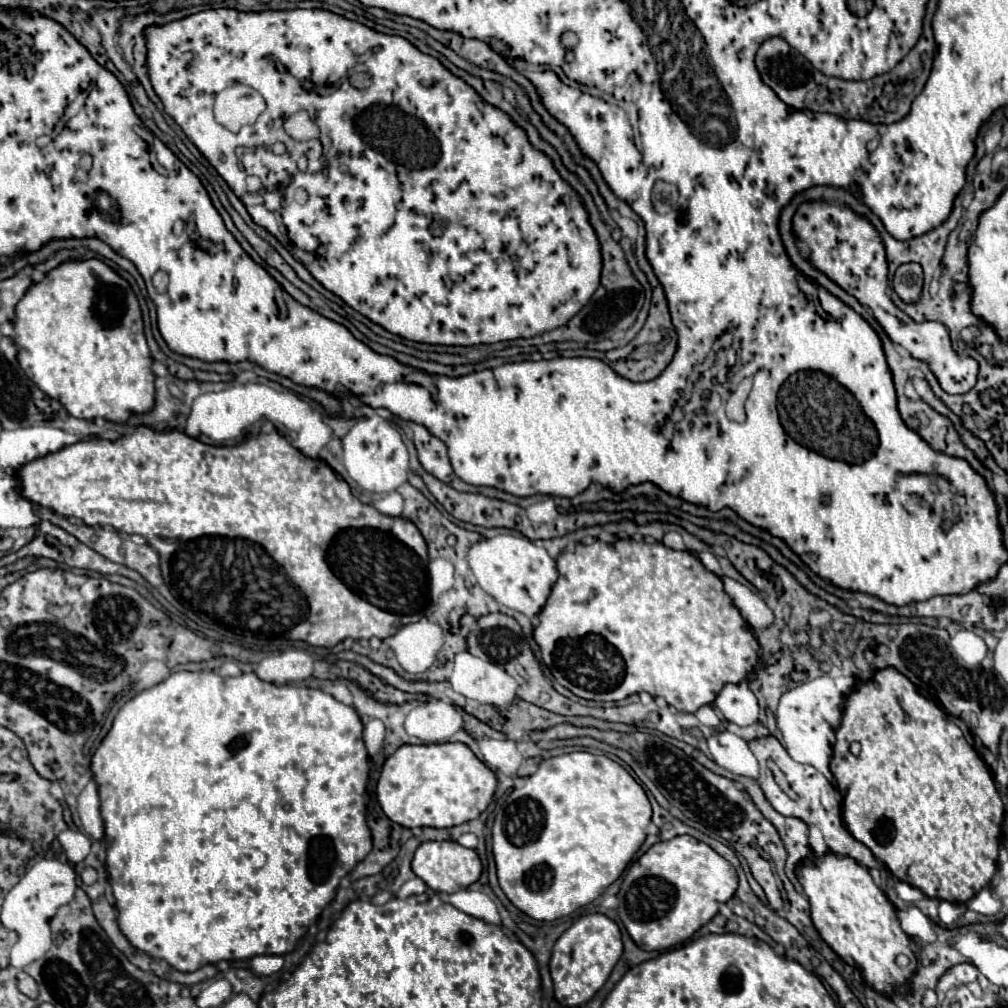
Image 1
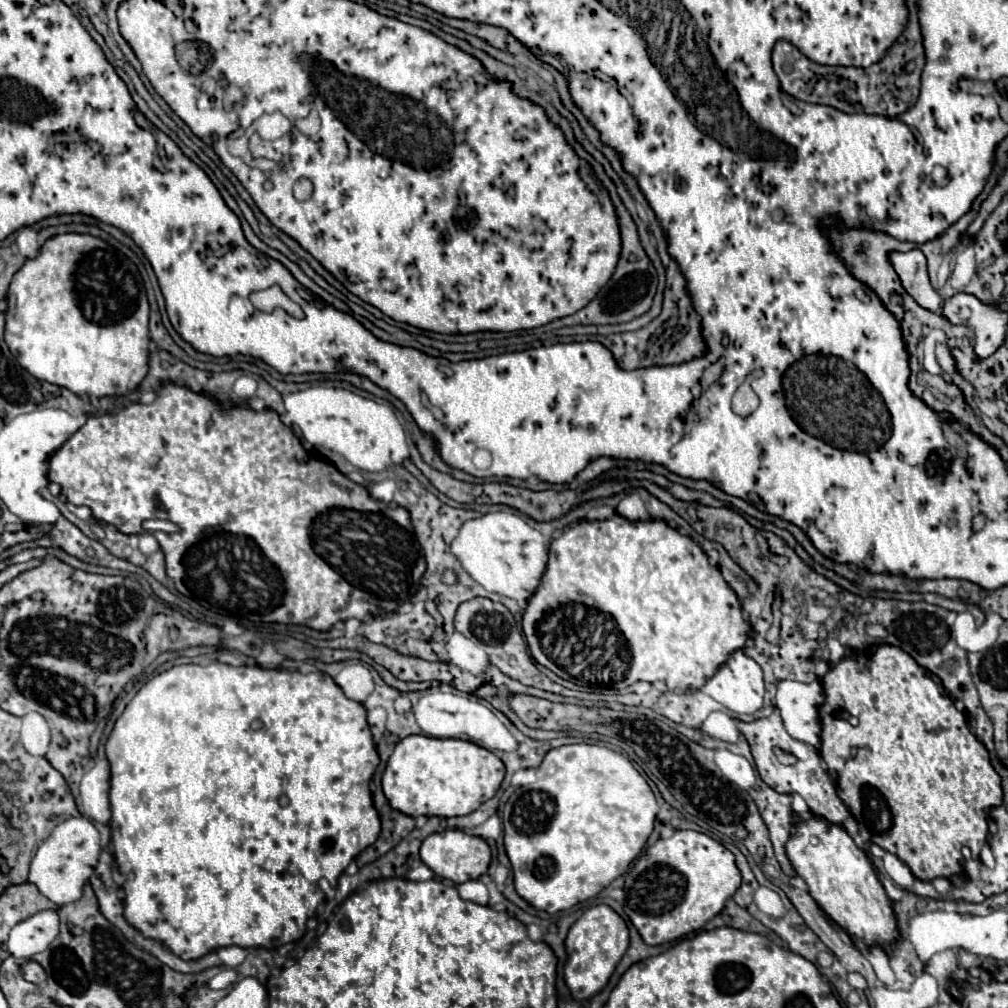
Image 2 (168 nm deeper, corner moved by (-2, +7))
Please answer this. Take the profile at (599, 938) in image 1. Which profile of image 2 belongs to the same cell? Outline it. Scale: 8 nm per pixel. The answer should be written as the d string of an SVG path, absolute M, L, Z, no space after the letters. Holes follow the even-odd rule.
M595 905L587 909L569 929L565 939L565 951L567 951L567 963L563 969L565 983L571 991L571 997L577 1001L585 1001L599 993L611 973L615 971L619 959L629 947L629 929L625 921L609 907L609 905Z

